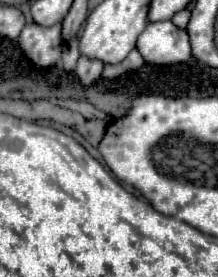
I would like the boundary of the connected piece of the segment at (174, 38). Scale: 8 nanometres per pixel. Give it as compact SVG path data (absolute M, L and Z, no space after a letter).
M172 20L148 22L146 30L138 38L136 48L150 64L178 64L192 56L186 30L174 26Z

